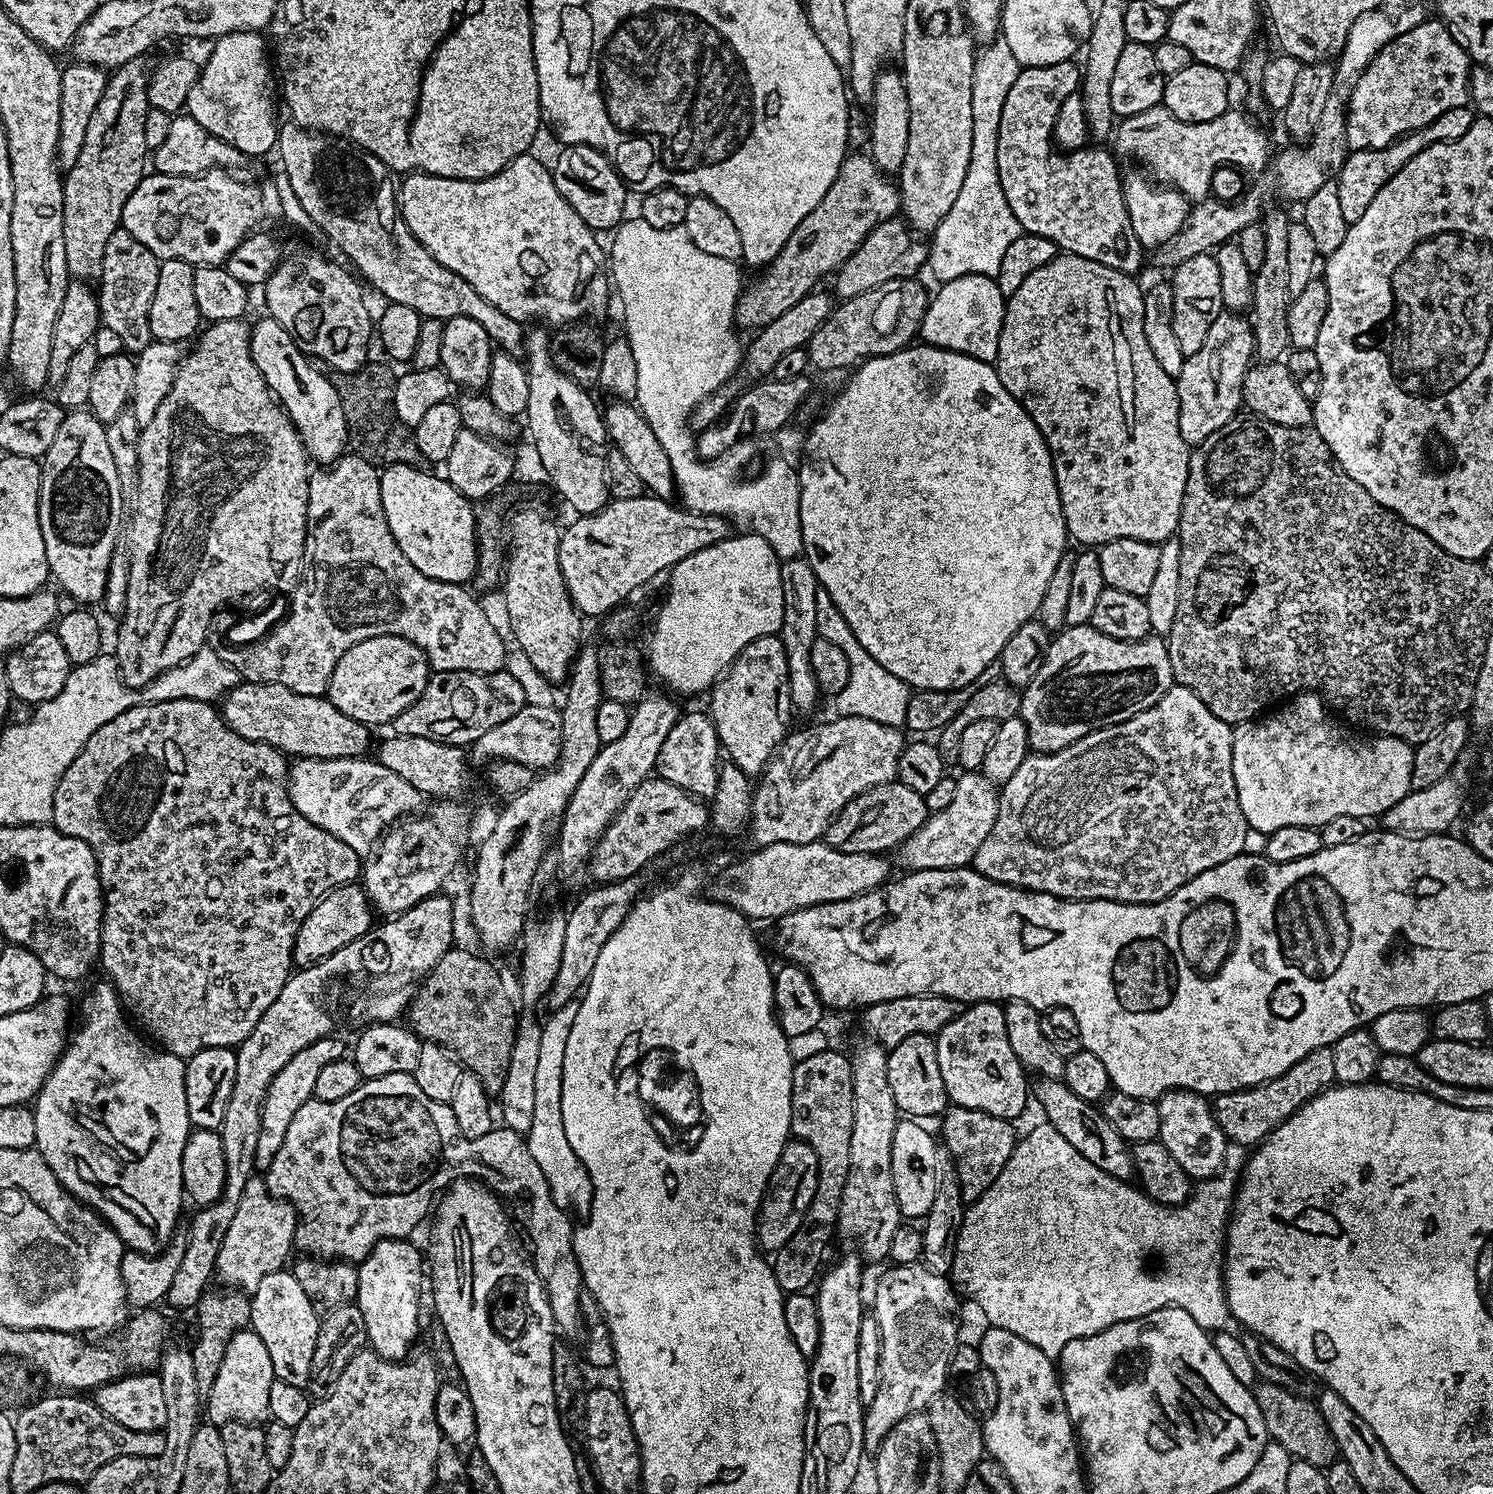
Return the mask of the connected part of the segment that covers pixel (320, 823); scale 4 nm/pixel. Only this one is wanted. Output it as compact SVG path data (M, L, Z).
M359 756L325 760L300 758L288 773L288 793L298 814L310 818L326 834L342 838L362 858L373 855L378 841L393 824L409 814L419 813L422 801L422 794L406 778L398 778L394 770L386 770L379 759L368 759Z

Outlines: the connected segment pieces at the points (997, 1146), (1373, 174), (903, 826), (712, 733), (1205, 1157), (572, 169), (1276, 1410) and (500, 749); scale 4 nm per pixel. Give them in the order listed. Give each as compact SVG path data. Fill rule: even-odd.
M949 1107L939 1121L942 1144L948 1147L947 1159L952 1160L957 1168L958 1185L961 1186L961 1196L966 1202L976 1200L986 1190L990 1190L990 1182L1002 1174L1002 1166L1016 1149L1018 1132L1015 1132L1013 1121L1003 1120L994 1114L986 1114L982 1110Z
M1471 107L1446 110L1442 118L1434 118L1434 122L1430 122L1426 127L1399 136L1394 143L1384 148L1358 148L1349 151L1347 158L1344 159L1342 170L1334 177L1334 183L1338 186L1339 206L1348 225L1362 218L1364 211L1370 207L1370 202L1374 202L1378 190L1382 190L1382 186L1386 186L1386 182L1390 182L1390 178L1394 178L1394 174L1398 174L1398 170L1402 170L1406 162L1410 162L1410 158L1422 154L1422 150L1435 144L1445 144L1462 138L1462 134L1470 130L1473 119L1474 112Z
M899 782L879 784L846 802L843 810L828 823L822 840L834 850L842 850L846 854L888 854L899 848L910 834L917 832L928 821L929 815L924 797L910 790L910 786Z
M702 710L690 713L687 711L681 715L678 723L671 728L665 741L662 742L654 770L659 779L673 782L692 795L708 800L717 790L721 760L720 739L711 715Z
M1178 1088L1161 1096L1156 1105L1160 1119L1160 1144L1170 1150L1178 1166L1182 1166L1193 1181L1212 1179L1224 1164L1226 1146L1230 1142L1212 1116L1212 1104L1196 1092Z
M569 144L559 150L561 152L556 156L556 164L551 165L554 186L558 186L558 194L562 194L562 198L566 198L566 202L570 202L570 206L574 206L578 218L582 218L582 222L586 222L586 226L590 226L594 230L615 229L625 219L624 207L627 206L628 195L630 195L624 179L617 174L616 167L601 152L585 144Z
M1263 1382L1255 1385L1254 1395L1258 1402L1258 1410L1262 1410L1262 1422L1266 1422L1269 1437L1278 1446L1286 1449L1293 1460L1301 1460L1321 1470L1327 1470L1336 1463L1336 1443L1330 1434L1328 1423L1322 1419L1322 1414L1311 1399L1295 1396L1293 1392Z
M525 703L524 708L514 714L514 718L506 718L506 722L494 726L494 730L486 730L482 738L470 745L470 756L481 766L493 760L513 760L522 762L522 766L530 766L533 770L547 770L555 764L561 750L562 718L559 707Z

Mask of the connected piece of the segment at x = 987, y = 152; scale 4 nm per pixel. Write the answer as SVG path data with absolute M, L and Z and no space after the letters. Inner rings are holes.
M1002 38L985 43L976 53L974 91L970 103L974 114L974 146L970 146L970 167L966 170L961 193L942 222L932 233L928 251L928 270L938 282L946 283L966 275L995 277L1006 249L1023 232L1002 193L998 179L998 122L1002 122L1002 106L1010 86L1021 70L1018 58Z

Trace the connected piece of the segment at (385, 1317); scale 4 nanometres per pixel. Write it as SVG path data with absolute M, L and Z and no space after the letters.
M408 1238L398 1240L379 1240L370 1250L365 1260L358 1264L358 1294L356 1305L362 1310L362 1318L366 1322L368 1344L372 1351L387 1360L405 1359L413 1351L412 1343L420 1332L420 1287L426 1284L426 1260L418 1249L412 1245Z

